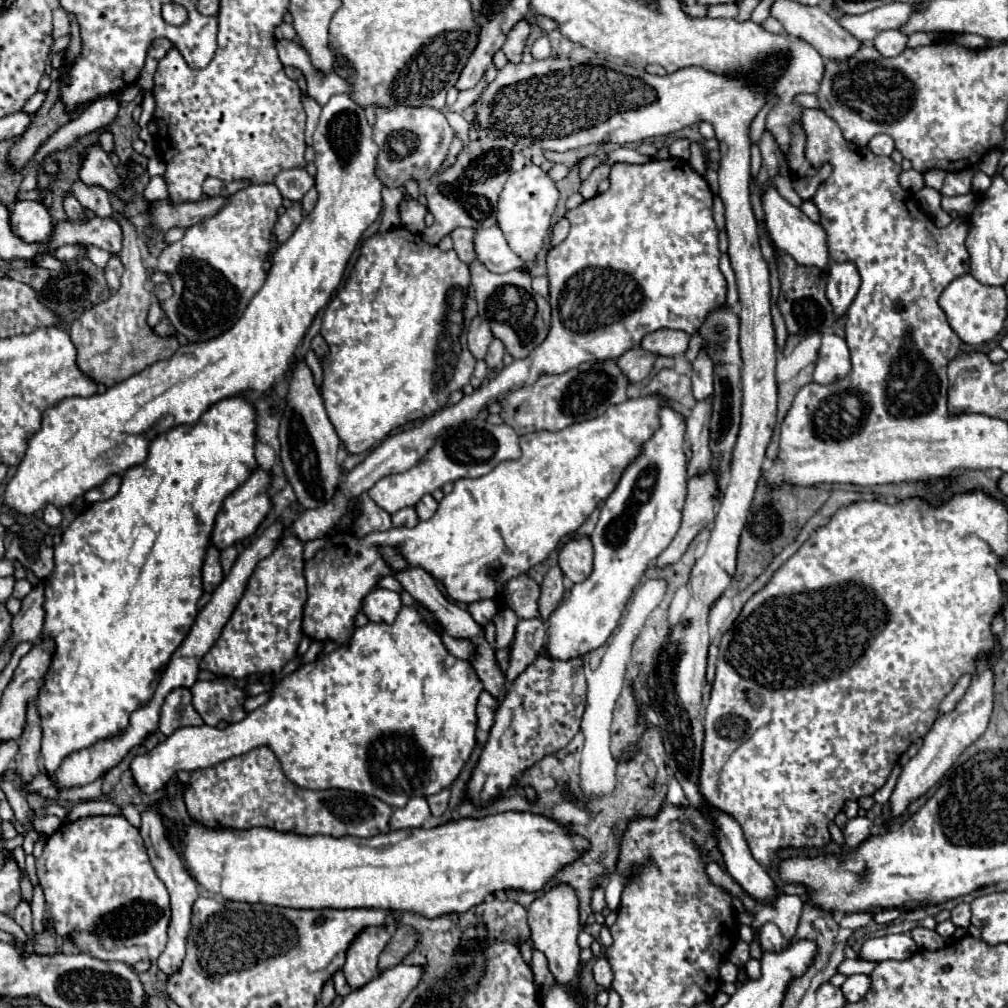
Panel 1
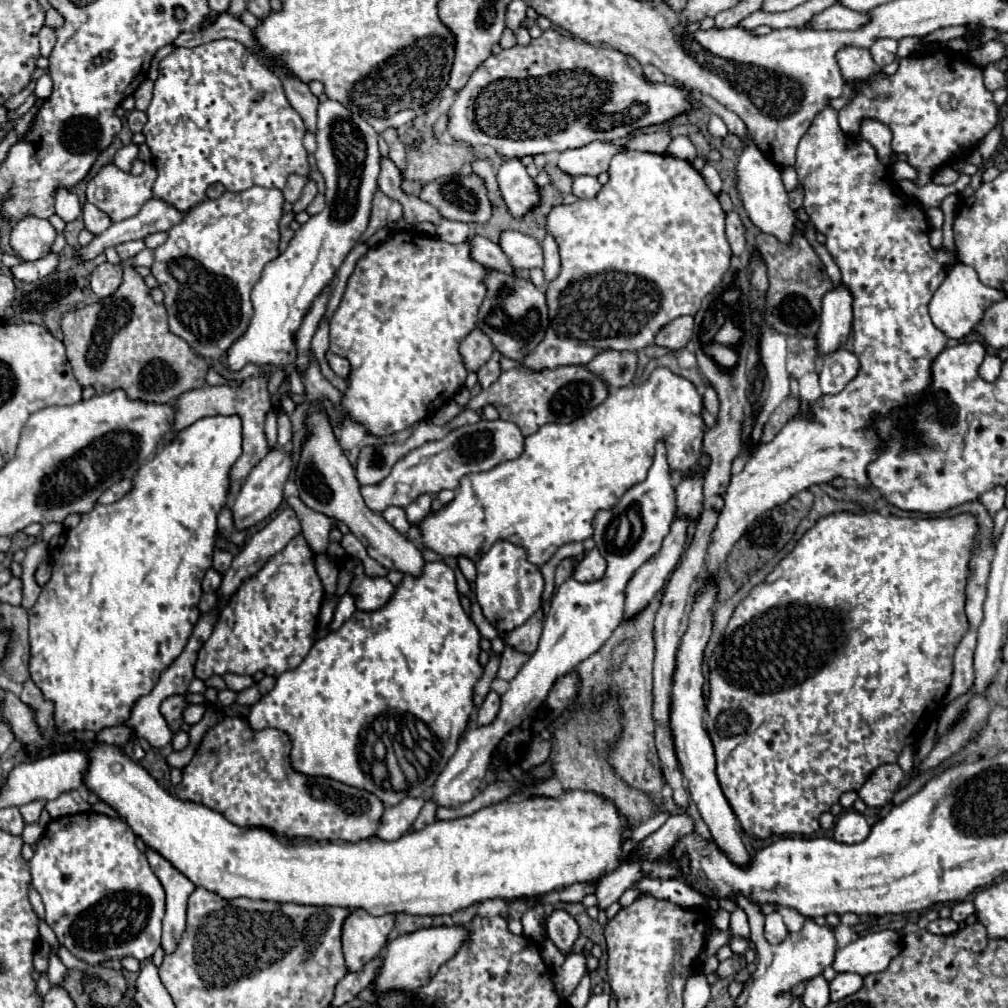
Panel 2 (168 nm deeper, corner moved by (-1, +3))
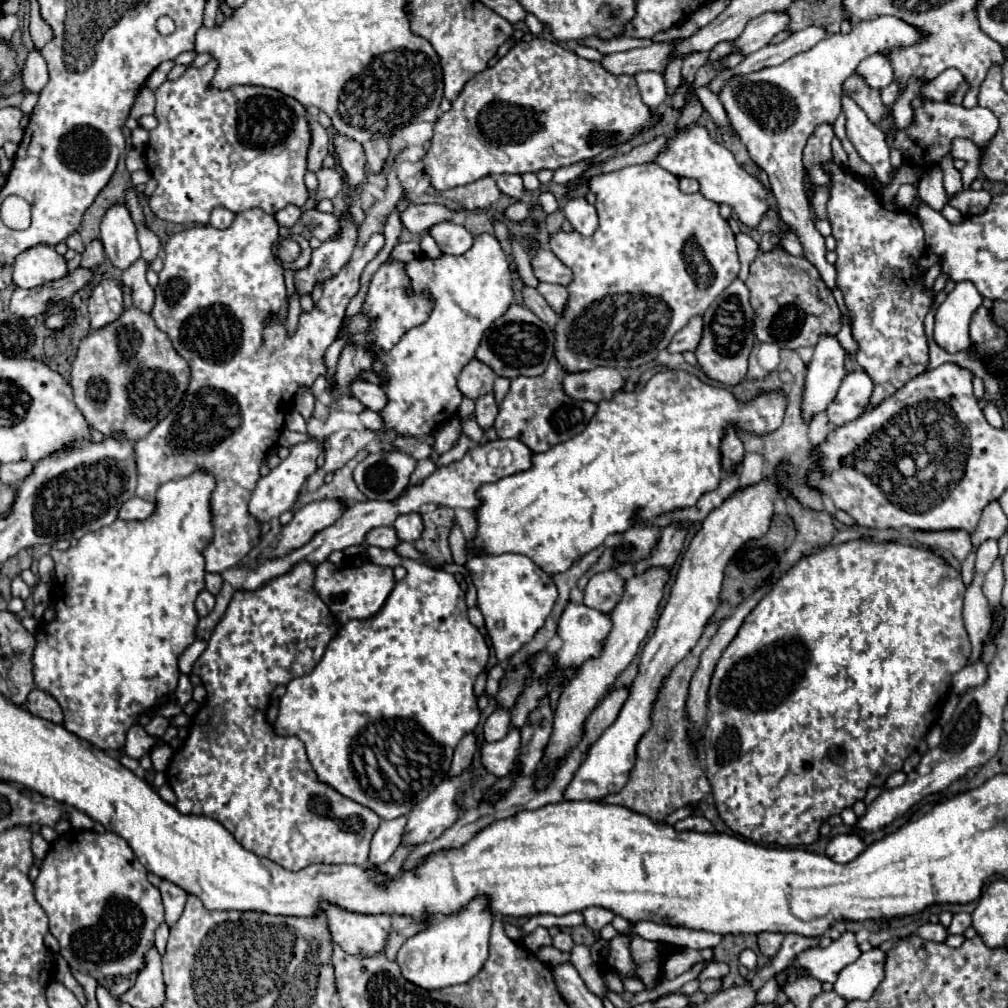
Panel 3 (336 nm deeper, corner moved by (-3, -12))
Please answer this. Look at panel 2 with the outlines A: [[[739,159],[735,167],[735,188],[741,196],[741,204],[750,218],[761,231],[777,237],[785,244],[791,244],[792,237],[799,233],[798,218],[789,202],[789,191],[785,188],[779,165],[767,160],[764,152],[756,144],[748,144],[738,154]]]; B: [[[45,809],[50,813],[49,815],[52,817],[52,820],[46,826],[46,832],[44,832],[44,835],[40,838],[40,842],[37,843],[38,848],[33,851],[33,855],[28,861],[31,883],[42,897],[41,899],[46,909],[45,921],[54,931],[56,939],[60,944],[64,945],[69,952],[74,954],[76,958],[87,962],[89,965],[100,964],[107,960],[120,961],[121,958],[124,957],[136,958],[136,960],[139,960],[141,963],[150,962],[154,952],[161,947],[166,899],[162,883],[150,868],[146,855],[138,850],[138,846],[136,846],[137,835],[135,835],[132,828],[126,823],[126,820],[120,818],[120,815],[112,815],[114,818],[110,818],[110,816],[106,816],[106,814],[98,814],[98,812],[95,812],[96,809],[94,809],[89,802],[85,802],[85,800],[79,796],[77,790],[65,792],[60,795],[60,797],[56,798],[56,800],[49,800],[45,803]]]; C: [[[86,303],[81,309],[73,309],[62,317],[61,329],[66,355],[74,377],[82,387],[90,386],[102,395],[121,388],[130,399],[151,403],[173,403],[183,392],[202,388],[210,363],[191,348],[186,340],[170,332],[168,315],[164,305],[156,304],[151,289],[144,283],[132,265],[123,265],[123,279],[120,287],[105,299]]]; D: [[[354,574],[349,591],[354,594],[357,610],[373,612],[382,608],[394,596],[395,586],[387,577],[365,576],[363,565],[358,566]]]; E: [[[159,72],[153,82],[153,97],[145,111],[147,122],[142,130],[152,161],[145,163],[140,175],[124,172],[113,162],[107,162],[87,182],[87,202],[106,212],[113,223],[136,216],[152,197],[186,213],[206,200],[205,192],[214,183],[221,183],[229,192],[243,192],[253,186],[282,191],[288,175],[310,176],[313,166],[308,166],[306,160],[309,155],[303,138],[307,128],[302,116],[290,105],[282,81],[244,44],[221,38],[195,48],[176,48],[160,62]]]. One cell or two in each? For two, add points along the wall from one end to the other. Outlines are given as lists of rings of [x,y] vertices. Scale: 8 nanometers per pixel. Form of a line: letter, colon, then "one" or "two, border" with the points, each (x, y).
A: one
B: two, border (92, 808), (88, 811), (79, 811), (52, 819)
C: one
D: one
E: two, border (152, 160), (157, 172), (151, 188), (153, 196)

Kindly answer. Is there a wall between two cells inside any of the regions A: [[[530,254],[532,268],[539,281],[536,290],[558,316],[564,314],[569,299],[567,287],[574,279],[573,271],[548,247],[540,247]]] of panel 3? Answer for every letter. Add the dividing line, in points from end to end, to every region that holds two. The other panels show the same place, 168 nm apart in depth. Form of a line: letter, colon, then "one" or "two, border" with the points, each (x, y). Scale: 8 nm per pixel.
A: two, border (539, 282), (552, 282), (566, 287)

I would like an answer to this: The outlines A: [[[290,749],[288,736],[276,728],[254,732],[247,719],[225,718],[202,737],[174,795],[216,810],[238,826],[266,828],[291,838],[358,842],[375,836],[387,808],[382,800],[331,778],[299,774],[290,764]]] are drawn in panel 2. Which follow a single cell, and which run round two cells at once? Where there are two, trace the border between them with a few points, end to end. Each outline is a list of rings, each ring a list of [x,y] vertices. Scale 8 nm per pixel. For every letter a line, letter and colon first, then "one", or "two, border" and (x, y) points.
A: one

